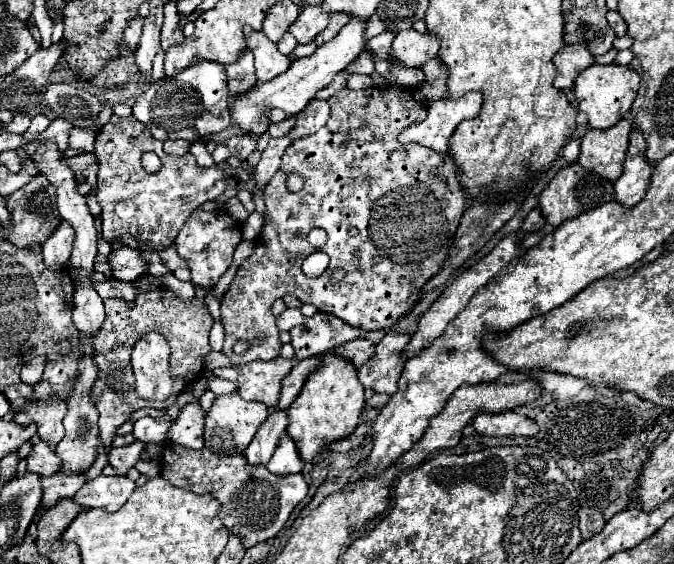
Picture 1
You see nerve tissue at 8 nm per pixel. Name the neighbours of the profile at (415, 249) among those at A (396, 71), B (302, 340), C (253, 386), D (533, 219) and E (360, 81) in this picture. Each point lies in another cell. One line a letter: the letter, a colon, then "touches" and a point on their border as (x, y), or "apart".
A: touches (405, 87)
B: touches (341, 319)
C: touches (267, 360)
D: apart
E: touches (359, 89)

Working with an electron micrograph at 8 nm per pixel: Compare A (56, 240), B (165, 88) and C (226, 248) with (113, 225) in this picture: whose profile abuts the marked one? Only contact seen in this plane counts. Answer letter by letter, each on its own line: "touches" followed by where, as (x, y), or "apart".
A: apart
B: touches (148, 128)
C: touches (184, 223)

